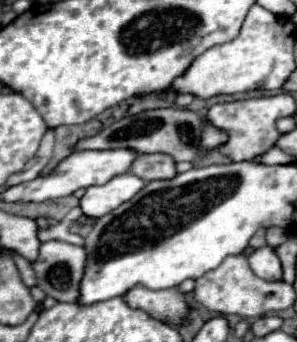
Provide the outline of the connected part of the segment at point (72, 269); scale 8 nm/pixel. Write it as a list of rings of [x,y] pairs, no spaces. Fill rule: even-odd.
[[[47,241],[39,247],[39,257],[31,261],[39,289],[55,301],[75,303],[81,269],[85,269],[85,249],[63,241]]]

